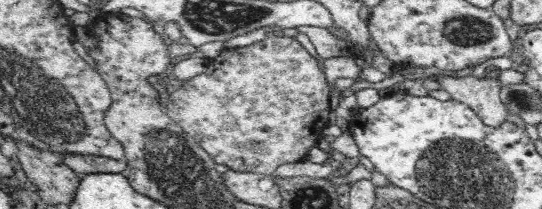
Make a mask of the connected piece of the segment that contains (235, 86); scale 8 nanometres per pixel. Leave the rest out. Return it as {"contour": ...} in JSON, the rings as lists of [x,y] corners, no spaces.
{"contour":[[[270,31],[262,40],[244,47],[223,49],[218,56],[206,62],[206,71],[185,81],[182,86],[172,88],[164,110],[181,129],[190,135],[216,164],[221,164],[237,172],[271,174],[274,176],[276,168],[285,164],[295,164],[306,160],[311,149],[317,147],[322,139],[323,130],[328,125],[330,112],[330,86],[326,81],[324,70],[318,66],[316,57],[312,56],[294,37],[284,36],[278,31]]]}

